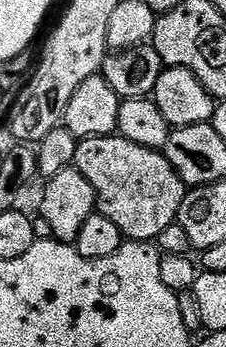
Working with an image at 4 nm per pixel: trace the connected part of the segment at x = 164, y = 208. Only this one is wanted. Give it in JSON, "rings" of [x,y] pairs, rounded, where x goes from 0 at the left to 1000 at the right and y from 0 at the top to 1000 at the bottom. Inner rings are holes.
{"rings":[[[500,383],[350,403],[336,418],[327,478],[341,493],[372,501],[381,522],[398,522],[398,533],[416,533],[438,617],[487,625],[487,637],[522,648],[553,692],[593,700],[668,700],[704,692],[717,660],[792,634],[805,579],[832,565],[836,542],[819,539],[805,510],[770,499],[770,476],[752,476],[721,432],[686,435],[646,429],[646,418],[593,418],[593,406],[558,406],[527,383]]]}

